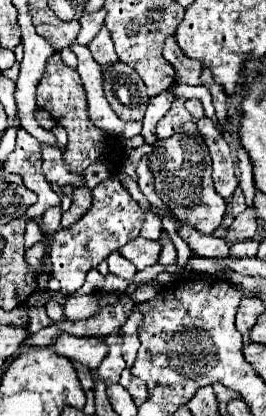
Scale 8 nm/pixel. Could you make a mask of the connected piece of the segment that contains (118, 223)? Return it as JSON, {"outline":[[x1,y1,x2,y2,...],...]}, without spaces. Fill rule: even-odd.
{"outline":[[108,177,92,191,92,209,70,229,60,229,50,237,50,261,52,275,60,281,62,293,72,293,82,287,86,273,94,269,102,259,112,251,124,247,128,241,134,241,142,229,144,213,140,205,128,195,118,177]]}

